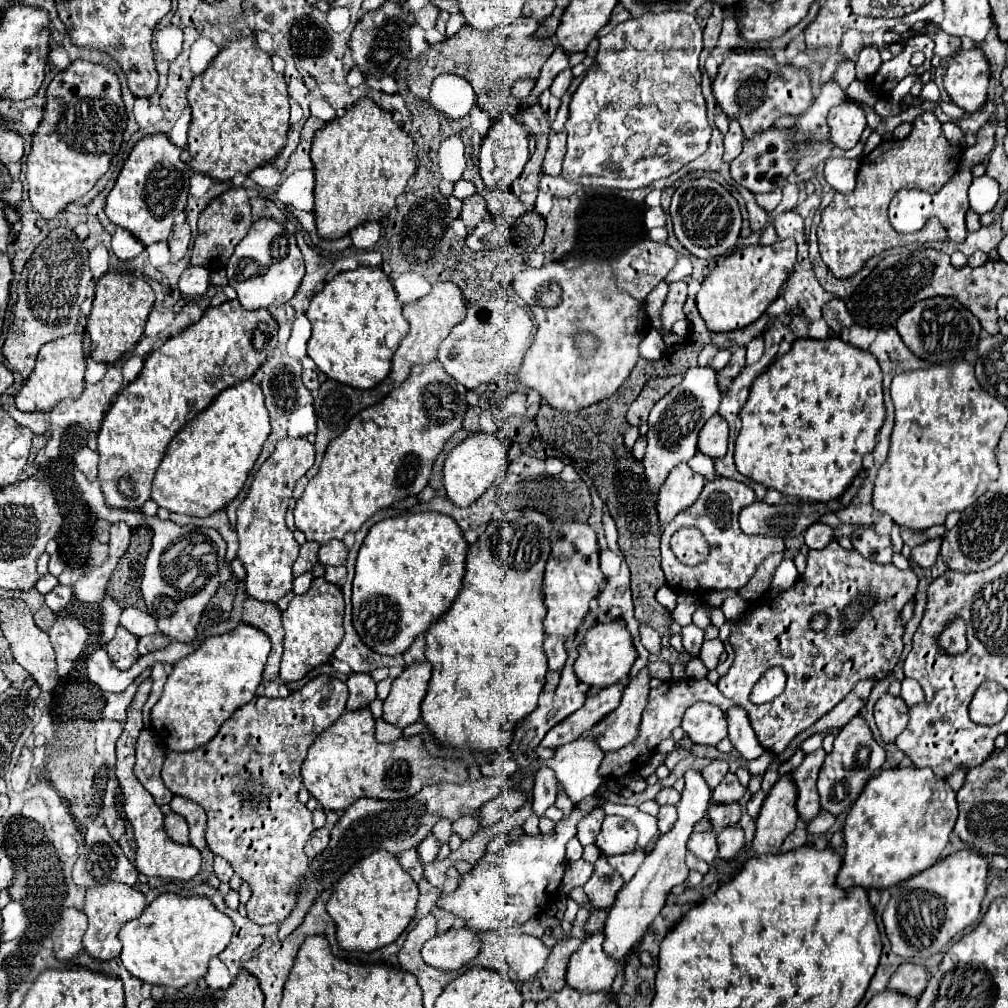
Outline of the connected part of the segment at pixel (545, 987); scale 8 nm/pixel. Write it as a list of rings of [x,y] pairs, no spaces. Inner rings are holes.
[[[585,932],[583,938],[563,938],[561,942],[557,942],[551,948],[551,954],[547,958],[547,964],[543,966],[543,970],[535,976],[531,976],[529,980],[523,982],[521,992],[525,1000],[545,1000],[549,998],[553,992],[561,990],[565,986],[565,972],[567,972],[567,962],[569,956],[589,938],[591,934]]]

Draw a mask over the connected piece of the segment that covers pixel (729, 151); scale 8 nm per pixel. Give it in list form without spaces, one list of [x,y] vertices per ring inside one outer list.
[[[731,120],[729,132],[725,134],[725,154],[723,154],[725,162],[731,162],[733,158],[737,158],[741,154],[743,140],[745,140],[745,136],[741,132],[741,126],[737,124],[737,120]]]

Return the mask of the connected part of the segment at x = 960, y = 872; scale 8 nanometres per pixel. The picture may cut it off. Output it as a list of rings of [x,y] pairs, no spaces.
[[[959,850],[941,858],[925,872],[893,886],[891,900],[883,912],[885,932],[891,950],[903,958],[931,958],[943,946],[977,922],[981,902],[987,890],[989,864],[987,860],[969,850]]]

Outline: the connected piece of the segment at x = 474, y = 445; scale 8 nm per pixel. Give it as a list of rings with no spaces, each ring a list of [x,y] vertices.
[[[475,432],[467,436],[461,444],[457,444],[449,452],[445,466],[443,466],[443,484],[445,484],[447,498],[461,508],[473,504],[491,486],[497,474],[509,468],[509,460],[507,460],[509,446],[511,442],[501,440],[495,432]]]

